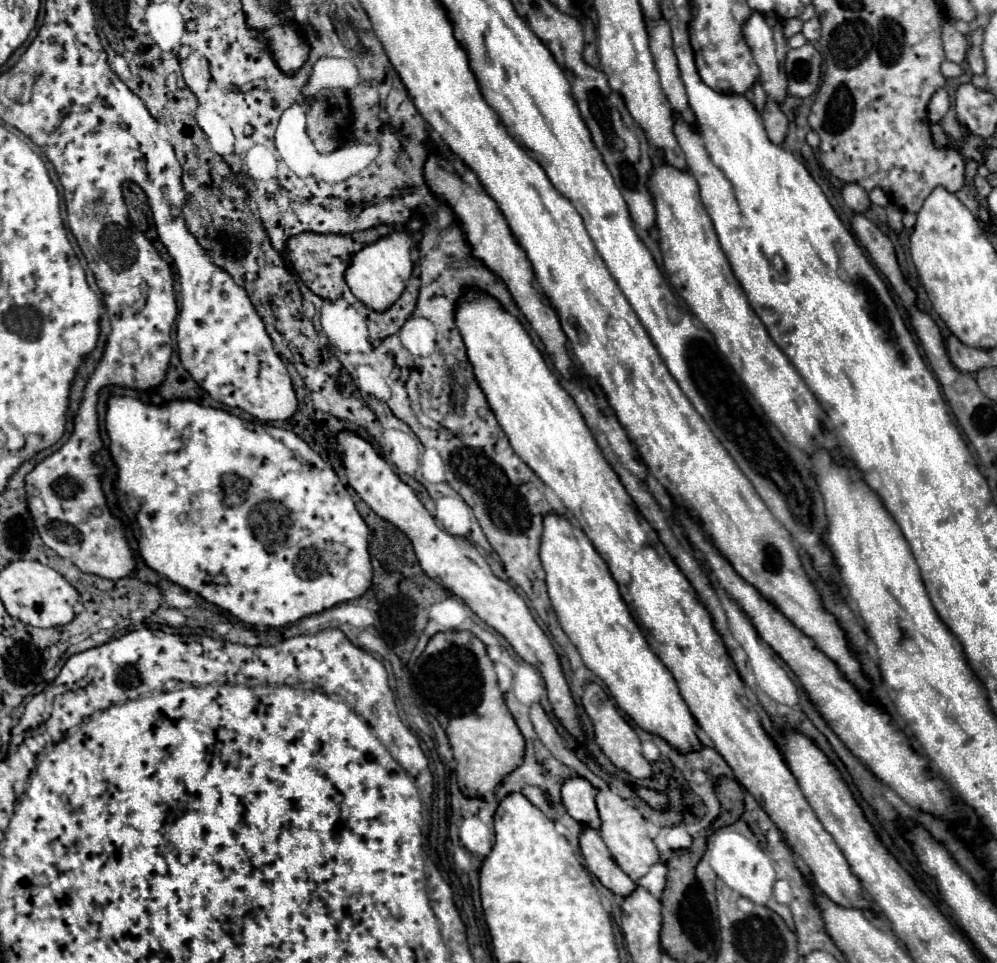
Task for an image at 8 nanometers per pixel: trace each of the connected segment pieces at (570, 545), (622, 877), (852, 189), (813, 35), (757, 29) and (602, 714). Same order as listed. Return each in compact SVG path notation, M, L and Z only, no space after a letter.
M550 512L544 516L542 536L540 560L546 572L548 596L562 630L580 652L584 664L604 680L618 706L642 730L658 734L678 752L702 748L694 732L696 722L684 704L672 674L648 648L648 642L632 620L606 562L586 534L572 526L566 516Z
M584 826L582 836L580 836L580 848L582 854L586 858L586 864L590 868L590 872L608 888L612 890L616 896L628 896L628 892L636 890L636 882L632 878L628 878L622 868L612 860L606 844L602 842L602 838L598 836L596 830Z
M846 184L842 190L842 198L844 198L846 206L852 208L854 212L866 212L870 208L868 192L864 188L860 188L858 184Z
M812 18L812 20L804 22L802 34L804 34L806 40L810 40L810 42L818 40L818 38L820 38L820 22L818 22L818 18Z
M752 12L752 16L744 24L744 38L746 38L746 44L752 50L752 56L754 56L756 64L758 64L758 68L760 68L760 84L762 86L756 84L752 88L752 104L754 104L754 108L758 112L762 112L762 108L766 104L766 94L768 94L768 98L776 100L778 104L788 96L788 92L786 92L788 84L786 84L786 72L784 72L784 60L786 60L786 52L788 52L788 42L784 38L784 26L782 26L782 22L776 22L770 28L768 22L766 22L766 18L764 18L764 14L760 14L760 12Z
M588 684L586 690L584 690L584 696L582 696L582 706L584 706L586 714L590 716L590 720L594 724L594 732L596 732L598 746L612 760L612 764L618 766L618 768L622 768L622 770L626 770L634 778L648 778L652 774L652 766L642 756L640 738L634 732L634 728L620 716L620 712L616 710L616 706L608 698L608 694L598 684Z

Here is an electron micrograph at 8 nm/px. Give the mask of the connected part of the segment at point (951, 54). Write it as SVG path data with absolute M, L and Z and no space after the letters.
M946 20L944 30L942 30L942 40L944 40L944 52L950 62L962 62L966 58L968 50L968 40L954 28L952 20Z

